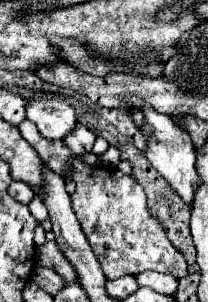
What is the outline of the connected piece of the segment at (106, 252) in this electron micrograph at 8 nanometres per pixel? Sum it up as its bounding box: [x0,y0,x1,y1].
[19,119,187,279]

